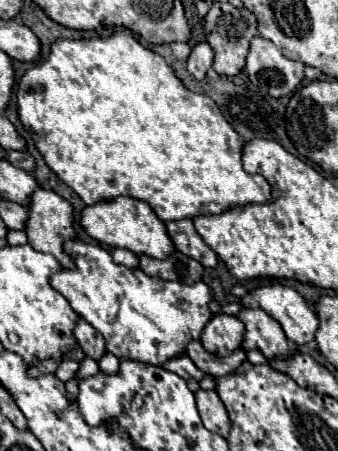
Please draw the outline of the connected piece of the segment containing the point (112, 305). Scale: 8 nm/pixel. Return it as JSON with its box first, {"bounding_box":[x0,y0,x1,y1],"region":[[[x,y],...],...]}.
{"bounding_box":[51,240,211,364],"region":[[[67,240],[63,244],[67,256],[75,260],[75,268],[63,268],[51,276],[51,286],[61,292],[71,308],[85,318],[97,332],[103,334],[107,342],[107,352],[115,354],[117,358],[131,358],[131,360],[143,360],[147,364],[163,364],[163,360],[169,360],[171,356],[177,356],[179,352],[185,352],[185,346],[189,340],[199,340],[205,324],[211,320],[209,312],[209,300],[211,290],[205,282],[197,284],[179,284],[179,282],[167,282],[159,278],[151,278],[143,274],[139,268],[127,268],[121,264],[115,264],[111,254],[103,250],[97,244],[87,244],[81,240]]]}

